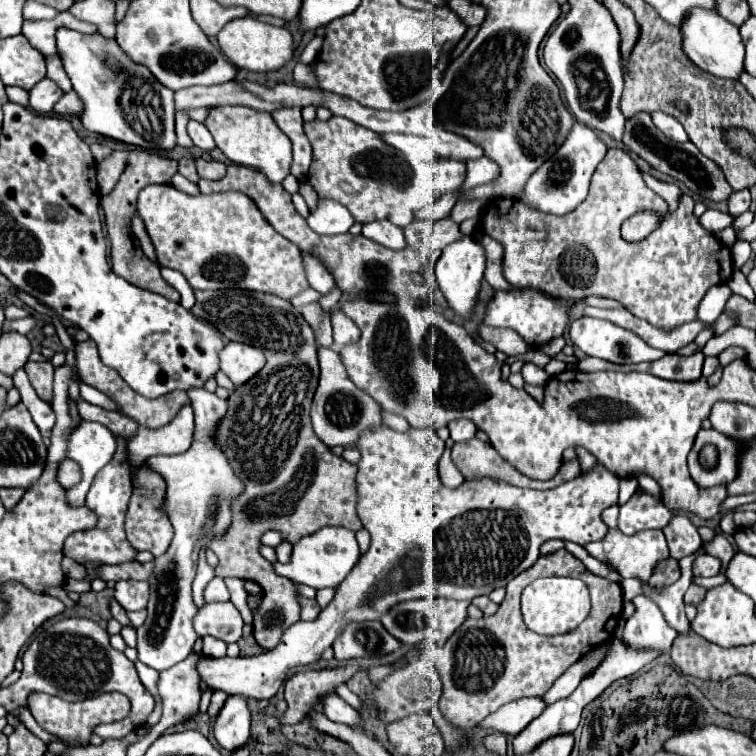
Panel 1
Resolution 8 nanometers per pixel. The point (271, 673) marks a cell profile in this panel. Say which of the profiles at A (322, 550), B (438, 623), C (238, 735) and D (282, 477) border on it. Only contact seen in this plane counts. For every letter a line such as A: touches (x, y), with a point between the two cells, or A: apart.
A: touches (349, 572)
B: touches (404, 601)
C: touches (239, 694)
D: touches (356, 497)

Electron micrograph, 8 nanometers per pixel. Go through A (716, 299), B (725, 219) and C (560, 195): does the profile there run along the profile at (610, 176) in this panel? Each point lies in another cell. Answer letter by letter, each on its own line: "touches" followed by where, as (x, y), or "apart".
A: touches (705, 294)
B: touches (705, 228)
C: touches (572, 209)

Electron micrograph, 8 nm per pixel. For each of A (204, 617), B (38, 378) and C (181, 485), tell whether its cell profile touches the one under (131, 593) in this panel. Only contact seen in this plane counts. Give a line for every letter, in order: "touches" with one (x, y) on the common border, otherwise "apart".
A: apart
B: apart
C: touches (148, 594)

